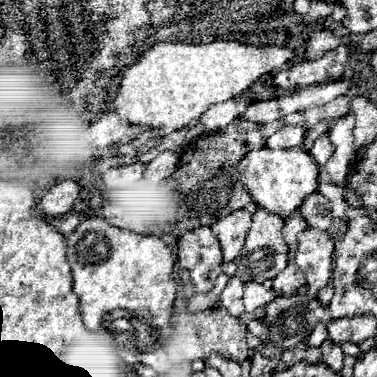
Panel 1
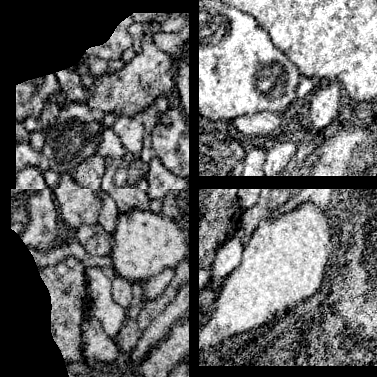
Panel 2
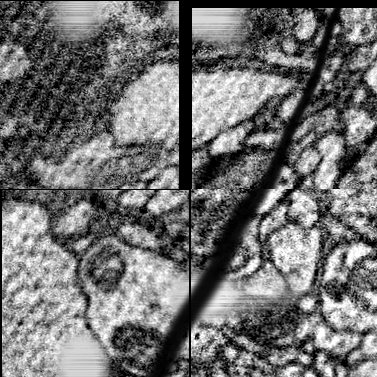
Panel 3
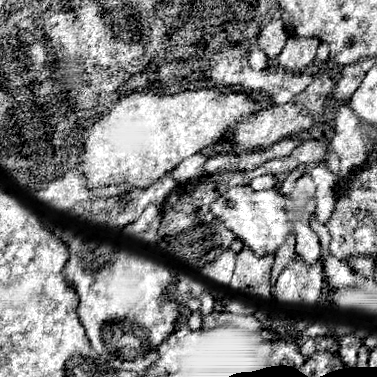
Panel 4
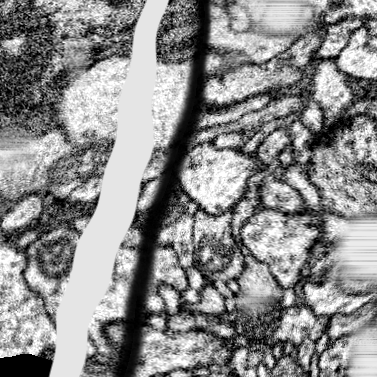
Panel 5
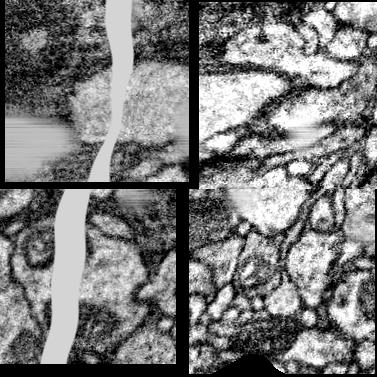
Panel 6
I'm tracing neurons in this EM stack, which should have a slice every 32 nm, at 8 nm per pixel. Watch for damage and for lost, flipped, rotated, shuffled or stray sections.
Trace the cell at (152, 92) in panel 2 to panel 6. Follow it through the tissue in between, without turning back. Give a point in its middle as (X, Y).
(145, 355)

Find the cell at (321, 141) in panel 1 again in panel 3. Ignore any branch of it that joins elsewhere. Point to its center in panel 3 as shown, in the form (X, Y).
(309, 158)

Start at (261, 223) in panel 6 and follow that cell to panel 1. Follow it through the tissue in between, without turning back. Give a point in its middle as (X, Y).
(278, 180)

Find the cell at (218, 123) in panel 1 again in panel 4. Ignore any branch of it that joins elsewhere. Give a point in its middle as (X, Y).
(190, 169)

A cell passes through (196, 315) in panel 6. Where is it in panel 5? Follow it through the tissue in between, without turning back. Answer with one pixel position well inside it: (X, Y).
(171, 294)

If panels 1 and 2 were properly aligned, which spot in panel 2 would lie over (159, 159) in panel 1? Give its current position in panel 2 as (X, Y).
(255, 194)

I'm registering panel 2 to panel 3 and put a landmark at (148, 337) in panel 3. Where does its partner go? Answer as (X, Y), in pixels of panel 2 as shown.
(208, 38)

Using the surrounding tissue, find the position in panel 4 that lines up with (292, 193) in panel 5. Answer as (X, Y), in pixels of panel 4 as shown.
(313, 237)

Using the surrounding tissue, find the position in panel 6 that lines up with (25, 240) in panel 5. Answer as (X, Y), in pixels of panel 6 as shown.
(17, 228)

